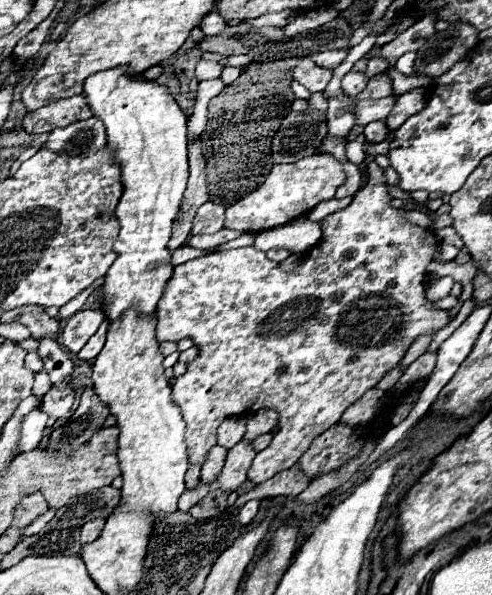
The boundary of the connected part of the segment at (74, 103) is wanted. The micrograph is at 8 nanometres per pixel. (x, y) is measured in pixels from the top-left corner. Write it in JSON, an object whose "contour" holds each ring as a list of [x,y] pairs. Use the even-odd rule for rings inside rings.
{"contour":[[[72,96],[66,100],[54,100],[52,104],[46,104],[46,108],[38,108],[34,112],[28,112],[24,116],[24,130],[26,132],[50,132],[54,128],[86,120],[92,116],[92,110],[86,102],[86,98]]]}

